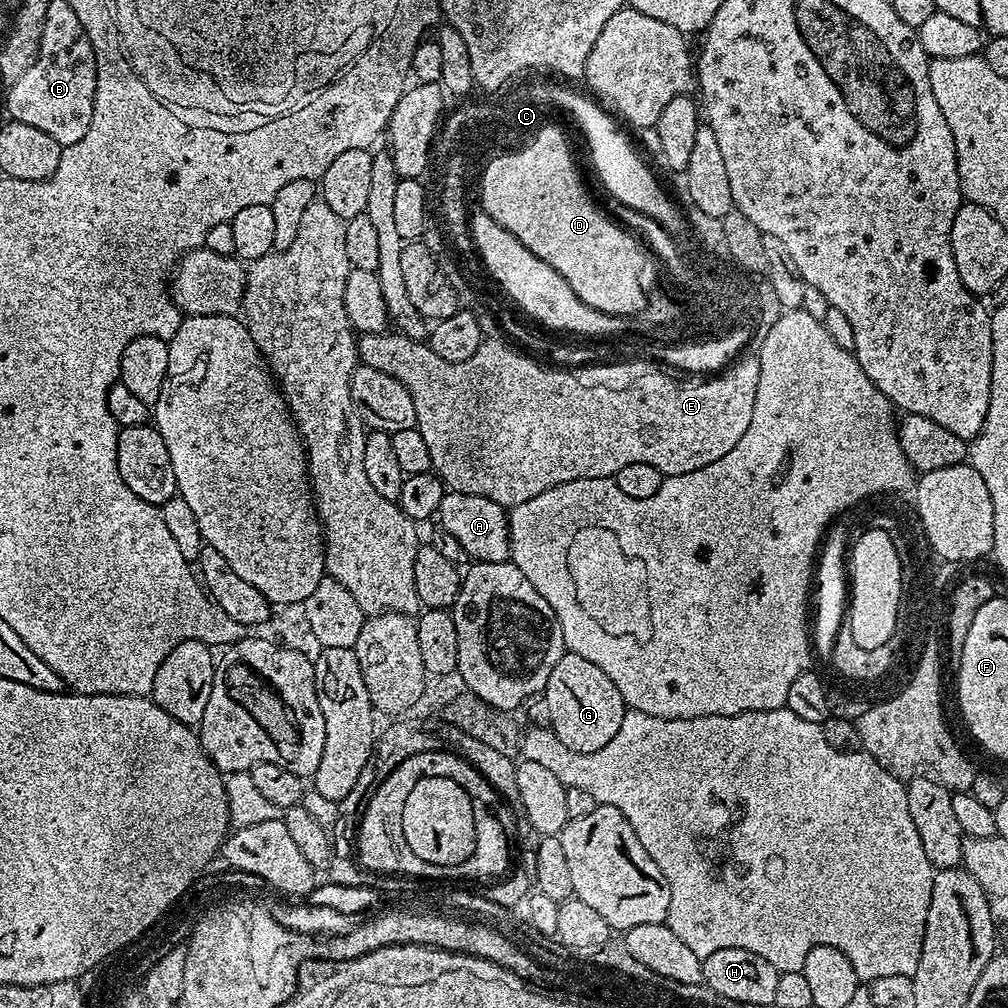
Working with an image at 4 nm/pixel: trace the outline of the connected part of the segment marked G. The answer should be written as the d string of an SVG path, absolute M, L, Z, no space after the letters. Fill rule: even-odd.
M565 651L562 658L558 658L558 666L550 674L542 693L544 708L548 711L547 723L552 733L566 746L575 752L590 754L594 750L602 750L614 734L618 734L618 726L622 726L622 718L626 705L622 694L618 694L618 686L594 666L587 658Z

